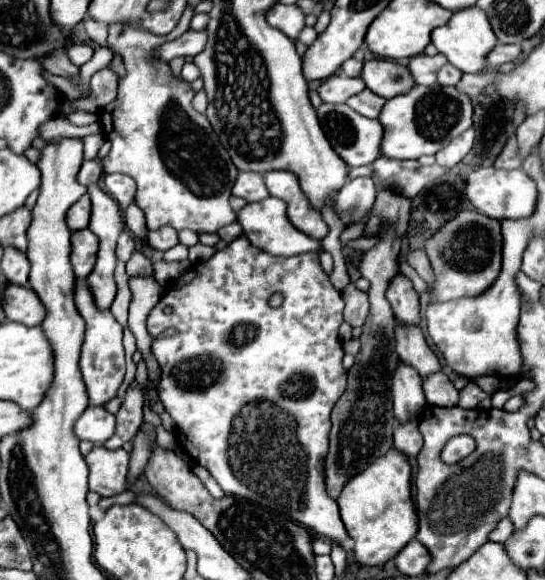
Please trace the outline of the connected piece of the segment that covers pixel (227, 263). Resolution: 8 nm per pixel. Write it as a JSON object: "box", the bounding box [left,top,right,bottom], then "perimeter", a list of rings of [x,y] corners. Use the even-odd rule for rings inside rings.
{"box":[148,236,348,546],"perimeter":[[[238,236],[226,248],[218,250],[212,258],[192,264],[178,280],[174,280],[166,288],[164,296],[160,298],[160,302],[152,308],[152,312],[148,316],[148,332],[152,336],[152,352],[160,364],[160,370],[162,370],[158,396],[162,400],[162,404],[166,406],[166,412],[174,418],[180,444],[182,444],[182,448],[186,448],[190,458],[196,460],[198,466],[204,466],[226,494],[248,500],[248,488],[252,488],[252,502],[268,506],[268,508],[278,510],[278,512],[284,512],[292,520],[296,520],[298,524],[308,528],[312,534],[330,538],[332,542],[336,542],[340,546],[346,544],[348,534],[346,534],[346,528],[340,520],[338,504],[324,490],[322,464],[324,464],[324,456],[328,452],[330,410],[334,408],[334,404],[342,396],[342,392],[346,390],[346,370],[342,366],[344,350],[342,350],[342,344],[338,338],[338,328],[342,324],[342,310],[344,310],[344,300],[342,300],[340,292],[328,280],[328,274],[322,270],[316,252],[280,258],[280,256],[272,256],[268,252],[260,252],[260,248],[252,248],[252,244],[248,244],[246,236]],[[272,294],[284,296],[282,306],[272,308],[268,304]],[[164,306],[172,306],[172,314],[164,314],[162,312]],[[170,328],[174,330],[174,336],[164,338],[162,334]]]}

